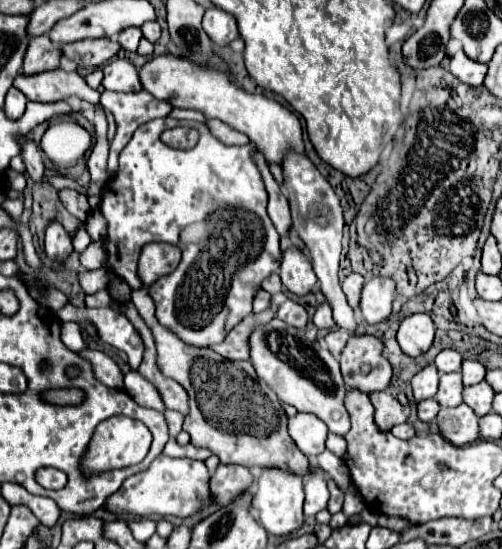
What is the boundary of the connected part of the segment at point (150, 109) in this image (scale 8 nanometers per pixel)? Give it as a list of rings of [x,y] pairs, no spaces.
[[[104,90],[100,104],[116,118],[116,135],[110,144],[108,156],[108,176],[114,178],[114,172],[118,172],[118,154],[131,139],[134,130],[154,118],[168,116],[172,106],[168,102],[156,100],[146,90],[140,90],[136,94]]]

